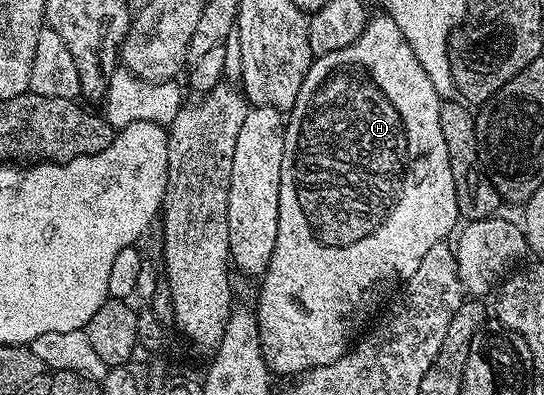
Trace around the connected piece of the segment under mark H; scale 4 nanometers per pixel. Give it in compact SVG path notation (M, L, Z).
M371 16L366 22L365 31L352 43L348 43L348 47L340 47L340 51L328 51L324 57L304 75L304 83L300 83L296 103L286 117L284 159L280 163L280 219L276 227L276 247L265 273L261 274L262 290L258 293L258 307L256 306L259 341L269 372L274 375L283 373L286 379L340 359L348 349L346 320L365 299L366 292L381 281L394 281L397 277L405 279L416 275L420 259L424 259L424 255L428 255L434 245L445 242L450 228L454 224L457 226L460 221L448 143L444 143L444 131L440 131L443 98L439 97L436 87L432 87L428 71L420 67L420 59L416 59L408 39L404 39L404 31L400 31L400 27L396 27L396 23L388 16Z

